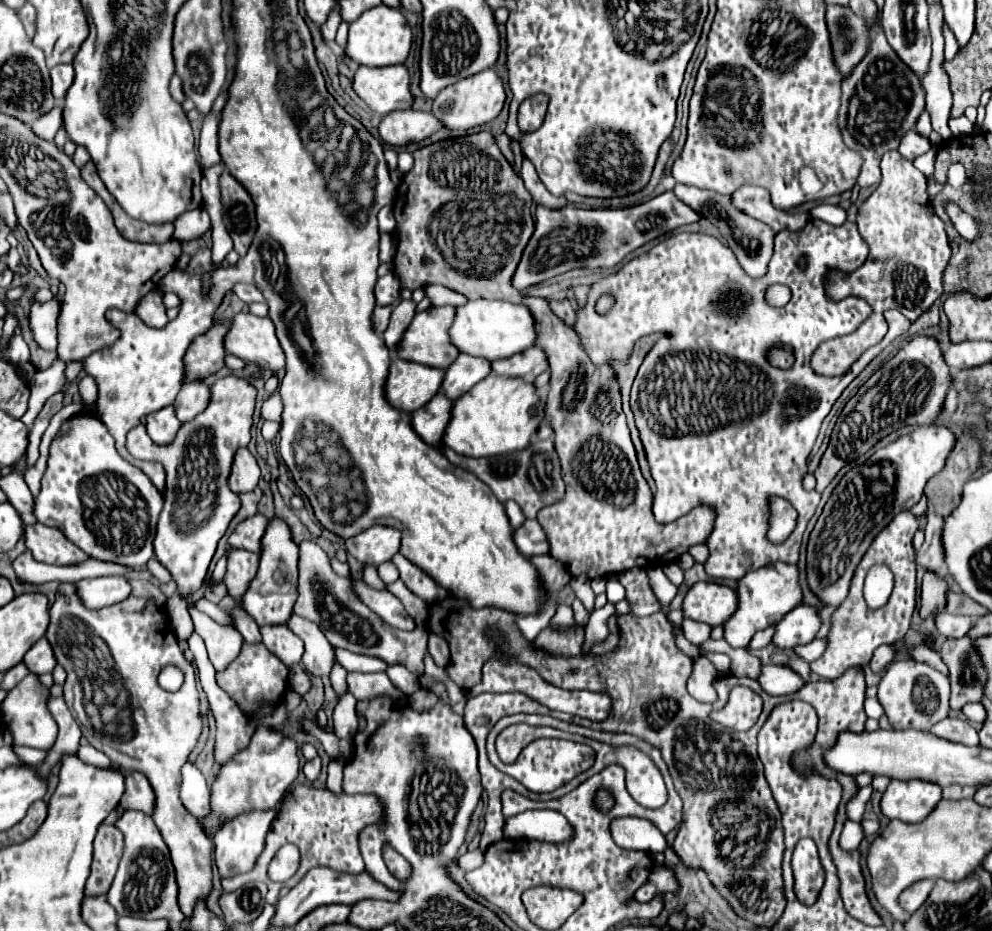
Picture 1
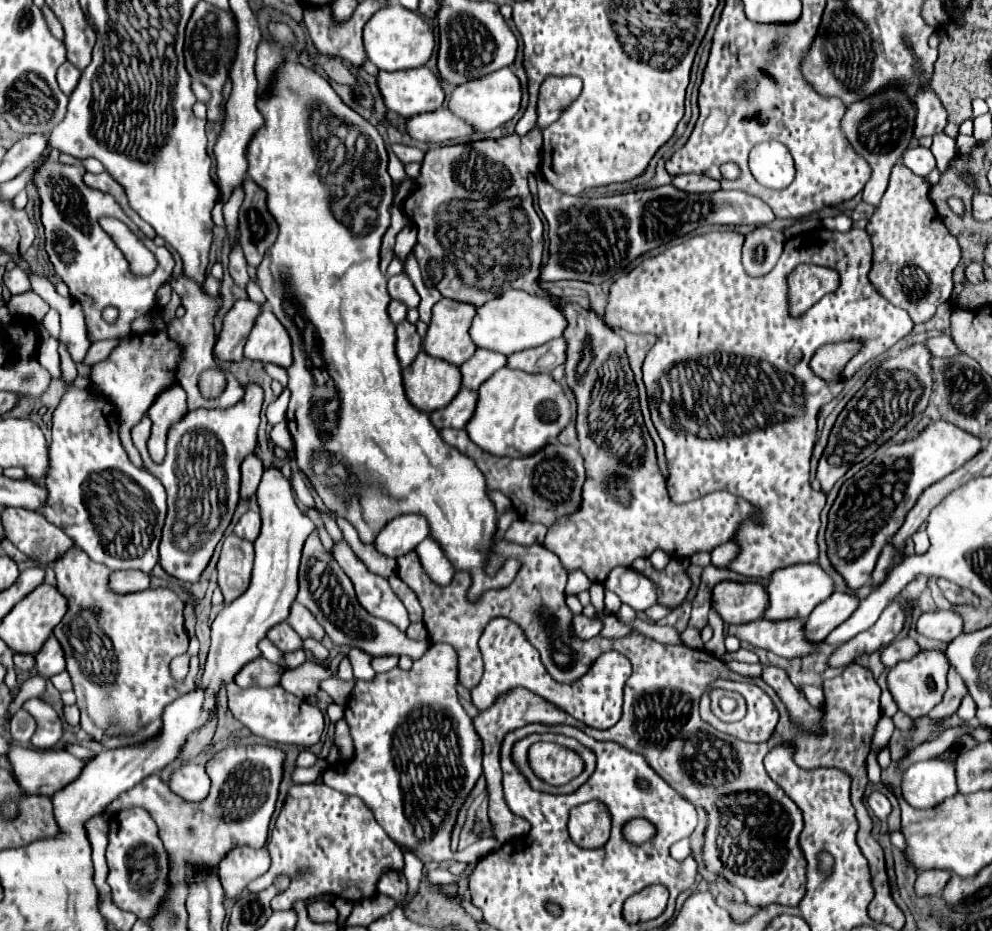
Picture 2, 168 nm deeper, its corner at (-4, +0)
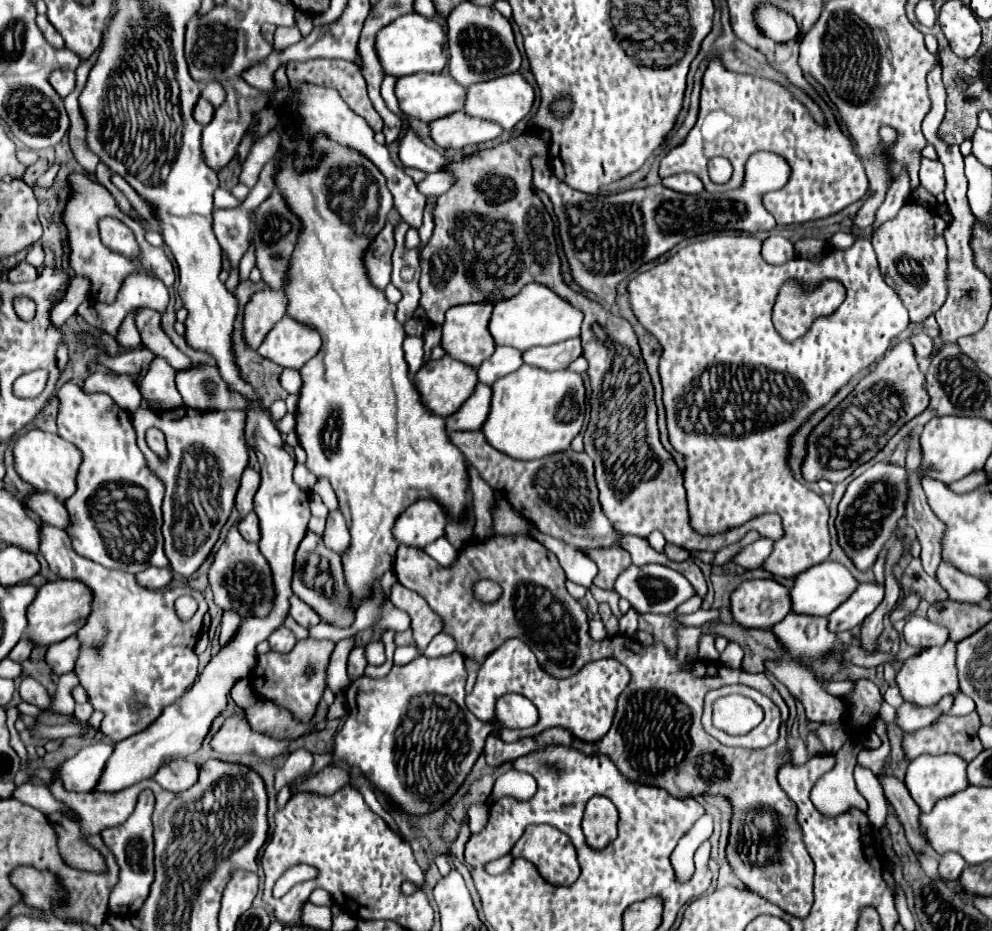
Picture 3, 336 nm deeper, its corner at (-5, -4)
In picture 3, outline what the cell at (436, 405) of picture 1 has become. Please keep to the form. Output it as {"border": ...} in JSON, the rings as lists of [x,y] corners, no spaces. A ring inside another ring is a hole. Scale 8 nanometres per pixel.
{"border":[[[478,383],[476,391],[472,393],[472,399],[460,407],[456,415],[450,415],[446,419],[448,431],[476,431],[480,429],[490,413],[490,401],[492,401],[492,385]]]}

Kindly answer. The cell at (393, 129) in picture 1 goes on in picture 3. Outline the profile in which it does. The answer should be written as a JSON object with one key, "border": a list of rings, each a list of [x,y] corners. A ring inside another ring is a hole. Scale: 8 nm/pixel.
{"border":[[[462,111],[436,119],[430,123],[430,127],[432,127],[432,139],[444,149],[462,149],[468,145],[492,141],[500,137],[504,131],[498,123],[470,117]]]}

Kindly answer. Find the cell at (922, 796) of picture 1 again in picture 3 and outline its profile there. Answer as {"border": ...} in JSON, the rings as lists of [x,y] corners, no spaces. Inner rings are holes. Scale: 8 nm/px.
{"border":[[[952,753],[920,755],[908,765],[906,787],[922,813],[928,813],[938,799],[964,791],[970,785],[966,767],[968,763]]]}

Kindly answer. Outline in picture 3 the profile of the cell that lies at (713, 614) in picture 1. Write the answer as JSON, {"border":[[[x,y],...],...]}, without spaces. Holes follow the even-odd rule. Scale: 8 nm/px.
{"border":[[[774,579],[744,581],[732,593],[730,609],[742,627],[772,627],[790,613],[790,591]]]}

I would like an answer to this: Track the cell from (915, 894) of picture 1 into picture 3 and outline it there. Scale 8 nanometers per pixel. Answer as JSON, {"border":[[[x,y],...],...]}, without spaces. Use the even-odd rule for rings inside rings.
{"border":[[[954,851],[940,855],[938,861],[940,861],[938,871],[940,871],[940,875],[942,875],[944,879],[958,879],[960,873],[964,871],[964,867],[966,867],[966,861],[960,859],[960,855],[954,853]]]}

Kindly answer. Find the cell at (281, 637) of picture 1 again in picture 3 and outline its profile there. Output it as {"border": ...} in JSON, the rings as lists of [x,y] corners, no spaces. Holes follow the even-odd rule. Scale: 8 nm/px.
{"border":[[[284,625],[278,627],[276,631],[272,631],[272,635],[268,637],[268,643],[270,643],[270,649],[272,651],[278,651],[278,653],[290,653],[296,645],[296,637],[290,629],[286,629]]]}

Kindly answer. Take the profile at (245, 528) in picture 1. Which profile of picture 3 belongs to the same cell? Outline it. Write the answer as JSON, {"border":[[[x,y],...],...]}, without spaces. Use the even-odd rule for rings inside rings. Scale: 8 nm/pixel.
{"border":[[[248,513],[242,523],[240,523],[240,533],[246,541],[252,541],[252,543],[258,543],[260,541],[260,527],[258,527],[258,517],[256,513]]]}

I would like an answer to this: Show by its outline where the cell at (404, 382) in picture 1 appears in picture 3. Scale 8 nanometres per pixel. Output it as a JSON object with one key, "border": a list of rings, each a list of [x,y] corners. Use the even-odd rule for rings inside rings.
{"border":[[[444,357],[440,361],[430,361],[426,363],[414,377],[414,385],[422,395],[422,403],[436,415],[440,417],[448,417],[452,413],[456,413],[462,403],[474,393],[474,387],[478,385],[478,375],[476,375],[476,367],[470,367],[462,361],[456,361],[452,357]]]}

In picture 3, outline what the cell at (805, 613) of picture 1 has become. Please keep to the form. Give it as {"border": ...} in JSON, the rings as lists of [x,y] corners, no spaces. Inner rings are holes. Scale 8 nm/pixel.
{"border":[[[860,583],[858,589],[854,591],[854,595],[842,603],[836,611],[832,611],[832,615],[828,617],[828,629],[834,633],[852,629],[856,625],[860,625],[884,599],[884,585],[882,583]]]}

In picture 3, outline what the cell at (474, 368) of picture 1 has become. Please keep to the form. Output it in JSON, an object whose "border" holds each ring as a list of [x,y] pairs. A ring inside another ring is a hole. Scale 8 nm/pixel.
{"border":[[[496,347],[494,355],[478,367],[478,379],[492,385],[496,379],[516,371],[522,363],[522,351],[518,351],[516,347]]]}

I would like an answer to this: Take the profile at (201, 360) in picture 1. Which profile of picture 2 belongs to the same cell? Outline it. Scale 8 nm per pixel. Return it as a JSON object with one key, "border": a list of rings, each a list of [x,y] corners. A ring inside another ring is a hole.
{"border":[[[249,299],[237,301],[231,307],[231,311],[223,319],[223,327],[215,343],[215,355],[219,361],[241,361],[243,359],[243,345],[259,313],[261,313],[259,305],[255,305]]]}

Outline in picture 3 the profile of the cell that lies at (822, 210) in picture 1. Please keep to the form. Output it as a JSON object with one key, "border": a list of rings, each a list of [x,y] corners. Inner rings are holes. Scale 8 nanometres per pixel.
{"border":[[[840,231],[840,233],[834,233],[830,245],[832,245],[834,249],[848,249],[848,247],[852,247],[854,241],[856,241],[854,235],[850,235],[850,233],[842,233],[842,231]]]}

